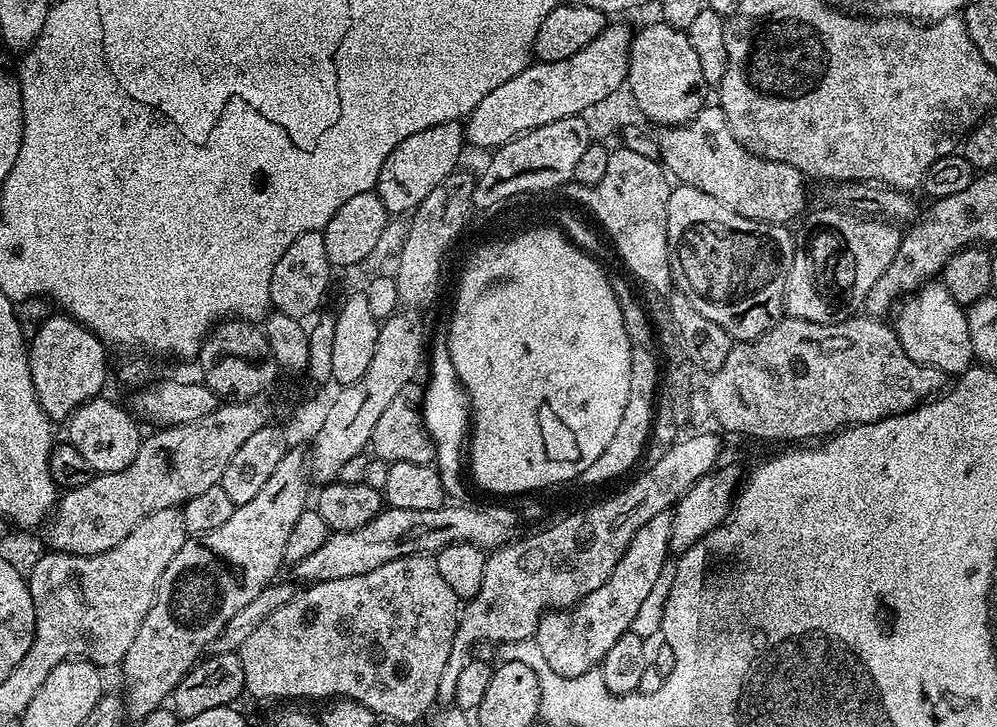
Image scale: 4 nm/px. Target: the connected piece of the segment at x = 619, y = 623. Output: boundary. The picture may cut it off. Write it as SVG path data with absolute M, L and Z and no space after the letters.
M672 513L654 514L646 526L630 538L626 552L614 566L614 574L598 586L586 598L582 598L573 608L561 608L545 612L536 627L535 639L542 650L542 658L546 658L550 670L562 678L578 678L578 674L586 674L591 668L599 668L606 658L610 646L622 638L633 627L632 624L640 616L644 603L652 596L660 575L664 572L664 562L670 554L672 541Z

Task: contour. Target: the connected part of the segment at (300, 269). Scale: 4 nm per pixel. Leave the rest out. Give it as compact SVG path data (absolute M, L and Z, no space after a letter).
M323 231L302 233L294 238L294 242L290 242L290 250L286 250L286 254L278 258L278 266L274 266L274 274L270 278L271 307L282 314L290 314L290 318L301 322L307 321L307 316L315 317L321 311L320 303L328 292L332 275L334 269L326 258Z

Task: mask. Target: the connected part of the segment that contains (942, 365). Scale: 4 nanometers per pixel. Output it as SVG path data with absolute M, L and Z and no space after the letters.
M929 282L924 287L917 288L899 308L895 313L896 320L894 319L896 336L900 339L902 350L906 350L911 360L919 364L929 364L945 374L963 374L973 367L967 311L948 293L945 284Z

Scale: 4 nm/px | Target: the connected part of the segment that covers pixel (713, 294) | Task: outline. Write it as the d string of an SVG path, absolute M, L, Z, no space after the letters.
M688 184L673 187L668 203L668 264L672 267L672 282L675 291L686 294L686 298L690 298L690 303L694 305L694 310L698 310L698 314L702 314L710 322L722 326L722 330L731 334L733 341L751 342L757 340L759 336L775 328L785 315L784 291L786 290L788 268L792 265L792 249L794 247L793 233L788 233L788 230L783 224L763 224L760 220L742 218L742 214L722 206L722 202L718 202L718 198L710 198L710 194L692 188Z

